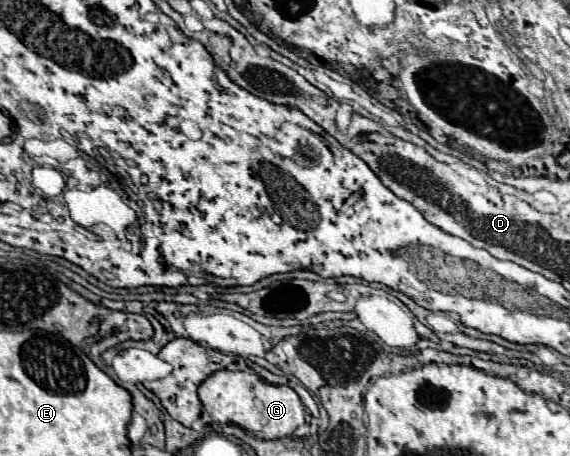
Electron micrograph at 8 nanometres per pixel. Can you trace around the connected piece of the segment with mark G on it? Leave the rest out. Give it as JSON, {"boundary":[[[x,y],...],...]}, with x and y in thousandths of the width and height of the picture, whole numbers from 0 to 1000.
{"boundary":[[[375,816],[365,825],[365,833],[358,833],[358,842],[351,842],[347,868],[375,925],[414,930],[460,965],[505,961],[523,934],[537,925],[537,904],[526,868],[505,846],[470,842],[449,816]]]}

